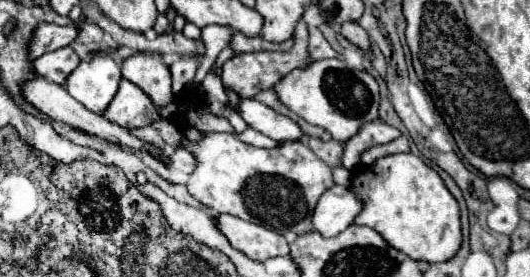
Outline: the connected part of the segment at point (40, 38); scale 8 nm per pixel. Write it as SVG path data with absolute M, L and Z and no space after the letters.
M41 23L35 27L31 41L27 43L27 51L29 51L29 59L37 59L43 53L67 47L73 39L77 37L77 29L75 27L59 27L59 25L49 25L49 23Z

